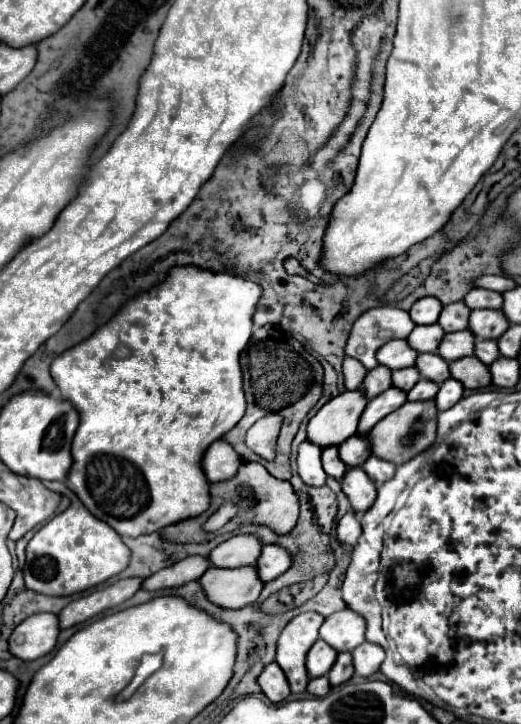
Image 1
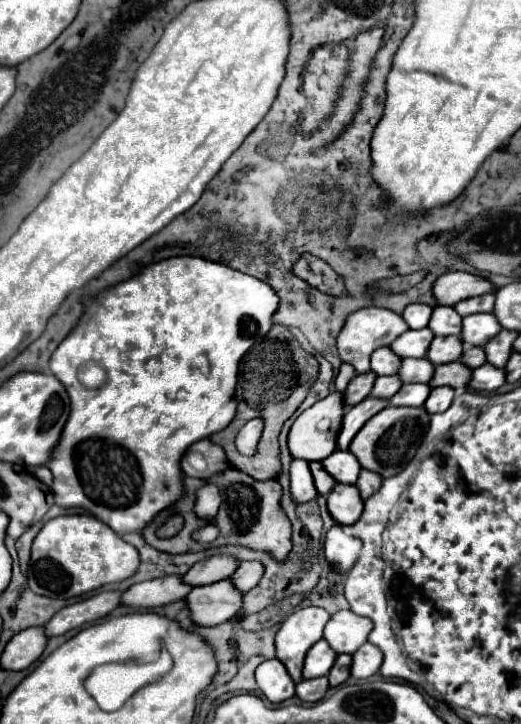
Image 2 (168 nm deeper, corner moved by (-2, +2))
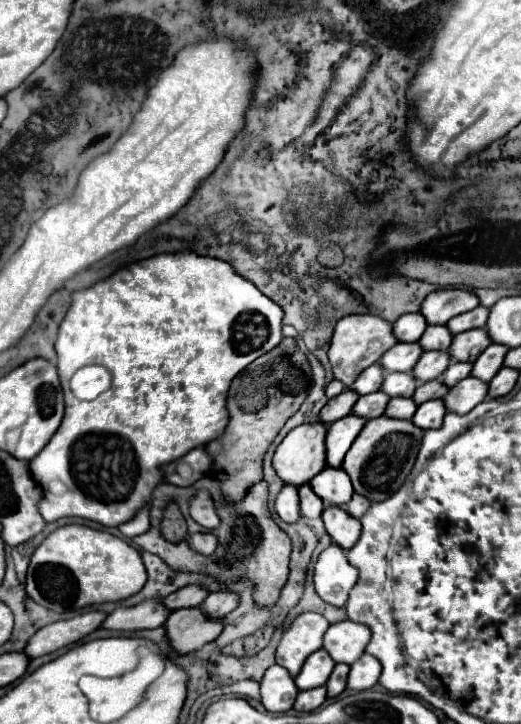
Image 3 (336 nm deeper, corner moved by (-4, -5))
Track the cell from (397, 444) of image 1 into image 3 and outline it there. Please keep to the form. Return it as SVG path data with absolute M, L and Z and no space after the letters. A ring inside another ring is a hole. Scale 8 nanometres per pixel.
M378 416L368 420L342 464L342 468L350 474L354 492L370 496L372 502L382 502L390 494L394 494L404 484L406 476L414 466L414 460L422 444L422 436L424 430L418 428L412 420L398 420L388 416Z

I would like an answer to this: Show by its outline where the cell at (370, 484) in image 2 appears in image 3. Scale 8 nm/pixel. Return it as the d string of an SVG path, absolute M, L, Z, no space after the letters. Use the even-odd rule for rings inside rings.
M354 494L352 500L350 500L350 504L346 504L346 510L348 510L352 516L360 518L360 516L370 508L370 504L372 504L372 502L370 502L366 496L362 496L362 494Z

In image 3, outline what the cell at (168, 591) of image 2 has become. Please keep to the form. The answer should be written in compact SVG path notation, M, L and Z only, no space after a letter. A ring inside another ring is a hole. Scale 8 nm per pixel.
M150 598L130 608L116 608L102 626L110 630L158 628L168 620L168 616L170 616L170 610L162 604L162 600Z

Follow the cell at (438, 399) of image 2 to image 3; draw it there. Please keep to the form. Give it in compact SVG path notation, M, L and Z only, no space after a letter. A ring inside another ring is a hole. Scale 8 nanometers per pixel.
M430 400L430 402L424 402L422 406L418 406L418 410L414 414L414 424L418 424L424 430L440 428L444 414L446 414L444 402L442 400Z

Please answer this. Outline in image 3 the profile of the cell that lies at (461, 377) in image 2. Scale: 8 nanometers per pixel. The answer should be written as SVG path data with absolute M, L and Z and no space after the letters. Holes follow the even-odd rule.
M432 380L432 382L420 384L420 386L416 388L416 392L414 392L412 398L416 400L416 404L424 404L424 402L428 402L428 400L436 400L436 398L446 396L448 390L450 390L450 388L448 388L446 384L438 382L438 380Z

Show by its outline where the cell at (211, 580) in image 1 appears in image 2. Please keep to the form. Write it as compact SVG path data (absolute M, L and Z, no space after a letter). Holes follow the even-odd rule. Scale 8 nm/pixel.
M224 579L214 585L194 587L186 595L186 607L194 625L212 627L232 619L242 609L242 593Z

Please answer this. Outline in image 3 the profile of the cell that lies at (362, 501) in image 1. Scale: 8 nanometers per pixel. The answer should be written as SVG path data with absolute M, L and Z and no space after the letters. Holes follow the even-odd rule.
M334 504L326 506L322 512L322 520L324 520L328 534L340 548L348 550L356 544L360 536L360 520L348 514L344 508L334 506Z

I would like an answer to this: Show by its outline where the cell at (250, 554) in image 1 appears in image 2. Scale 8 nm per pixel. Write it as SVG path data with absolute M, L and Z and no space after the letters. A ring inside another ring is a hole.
M220 555L220 557L208 557L204 561L198 561L184 577L182 581L190 587L196 585L210 585L222 579L228 579L238 567L238 561L234 557L228 555Z

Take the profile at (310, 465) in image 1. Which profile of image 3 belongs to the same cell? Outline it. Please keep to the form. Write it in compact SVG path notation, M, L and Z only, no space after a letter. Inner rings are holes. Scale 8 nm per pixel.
M286 484L282 488L282 492L276 498L274 504L278 516L284 522L296 522L300 518L300 496L298 496L298 486L294 484Z

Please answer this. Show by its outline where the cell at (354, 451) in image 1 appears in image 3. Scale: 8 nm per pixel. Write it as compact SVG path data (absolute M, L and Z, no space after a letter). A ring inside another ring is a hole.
M326 466L318 476L314 476L310 484L324 502L328 500L330 504L338 504L338 506L344 506L354 494L350 476L342 468Z

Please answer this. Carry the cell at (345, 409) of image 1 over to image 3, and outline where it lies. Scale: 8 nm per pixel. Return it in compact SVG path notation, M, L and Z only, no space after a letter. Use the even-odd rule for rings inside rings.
M324 422L300 424L288 432L274 454L274 468L286 484L306 484L326 468L326 432Z

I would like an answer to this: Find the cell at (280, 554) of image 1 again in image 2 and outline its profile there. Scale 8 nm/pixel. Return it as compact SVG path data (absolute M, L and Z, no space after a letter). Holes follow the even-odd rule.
M244 561L244 563L238 565L236 573L232 573L230 581L236 583L236 589L240 589L240 593L246 593L248 589L256 587L256 583L262 577L262 573L264 573L262 563L258 563L258 561Z

